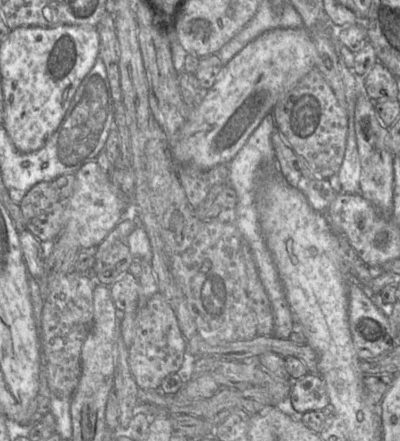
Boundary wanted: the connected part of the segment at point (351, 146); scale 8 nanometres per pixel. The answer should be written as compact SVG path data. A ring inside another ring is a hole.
M349 118L346 150L343 162L338 171L340 187L342 192L348 194L359 194L361 162L358 153L358 146L355 133L355 118Z

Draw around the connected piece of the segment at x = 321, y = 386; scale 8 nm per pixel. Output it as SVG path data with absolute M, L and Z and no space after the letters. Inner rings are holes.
M309 373L292 381L288 399L299 414L315 410L327 410L330 405L325 382L317 373Z

